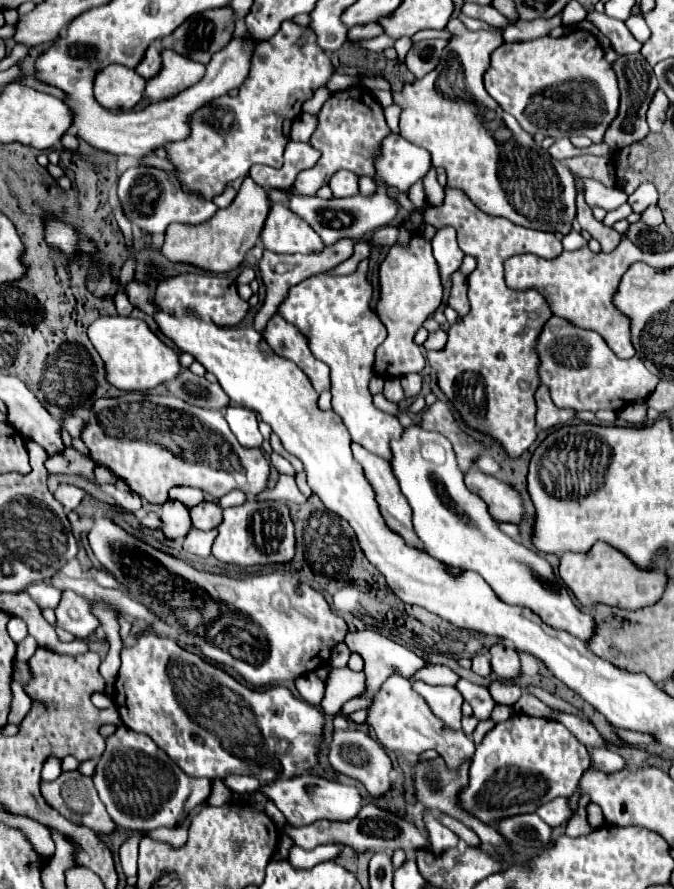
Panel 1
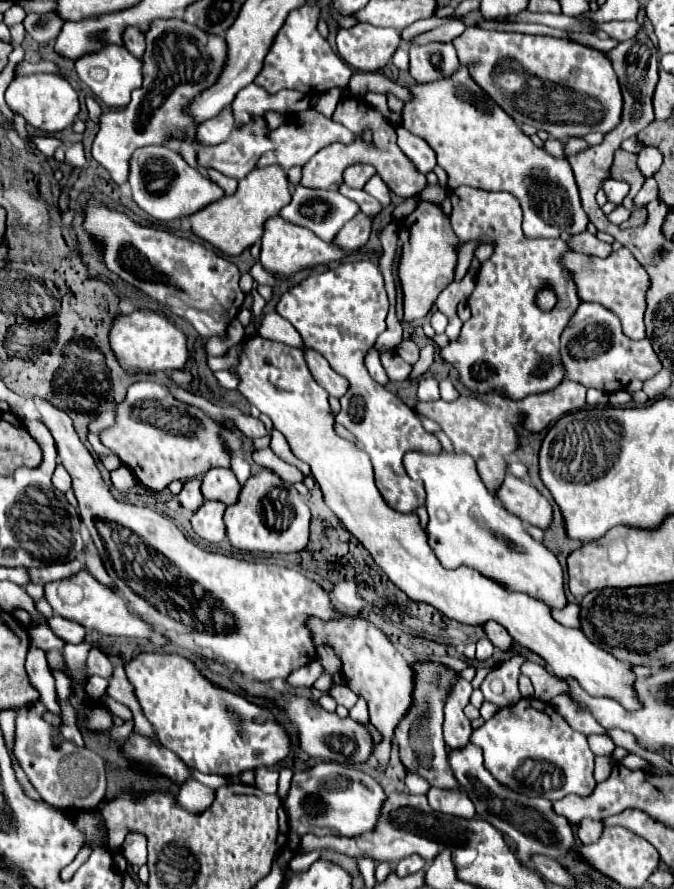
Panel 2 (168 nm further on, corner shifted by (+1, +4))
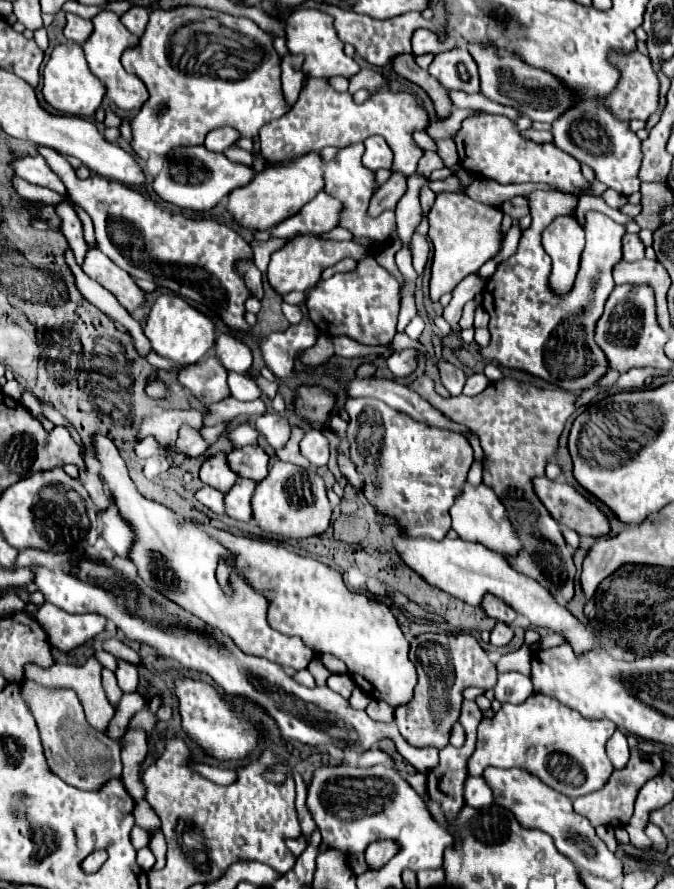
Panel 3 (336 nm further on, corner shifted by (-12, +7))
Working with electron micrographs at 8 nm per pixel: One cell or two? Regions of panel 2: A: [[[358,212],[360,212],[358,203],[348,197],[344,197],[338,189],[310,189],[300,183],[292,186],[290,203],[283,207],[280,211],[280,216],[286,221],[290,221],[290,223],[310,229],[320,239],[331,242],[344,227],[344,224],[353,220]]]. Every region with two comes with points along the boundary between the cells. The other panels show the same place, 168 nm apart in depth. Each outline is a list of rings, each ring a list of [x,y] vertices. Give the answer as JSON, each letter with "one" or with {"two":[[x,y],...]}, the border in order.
{"A":"one"}

